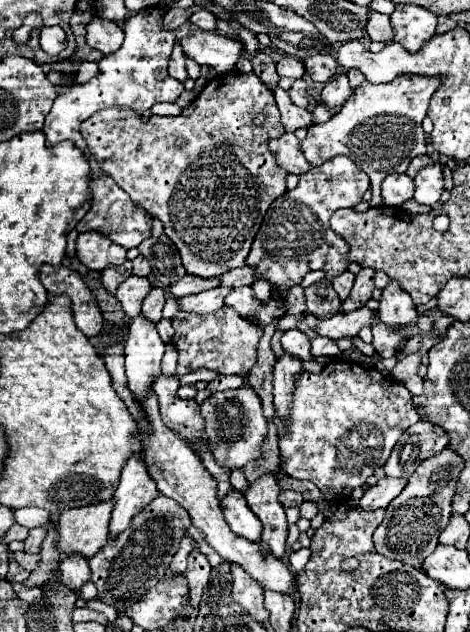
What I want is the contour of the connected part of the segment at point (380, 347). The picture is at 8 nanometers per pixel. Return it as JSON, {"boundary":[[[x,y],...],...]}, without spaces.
{"boundary":[[[383,323],[373,325],[371,329],[373,329],[373,343],[371,345],[375,347],[375,351],[381,357],[393,357],[395,355],[395,349],[399,347],[399,343],[403,339],[403,335],[399,331],[383,325]]]}

